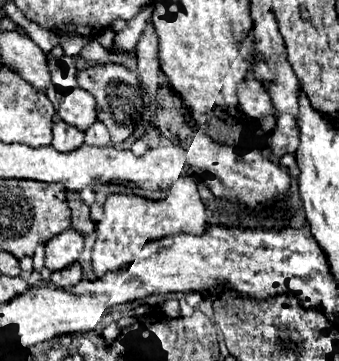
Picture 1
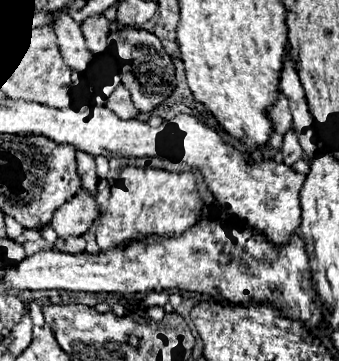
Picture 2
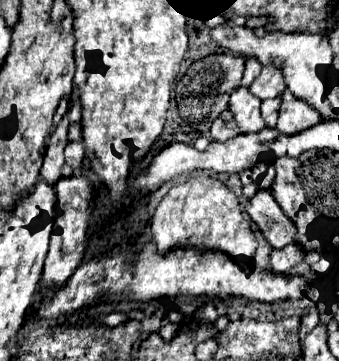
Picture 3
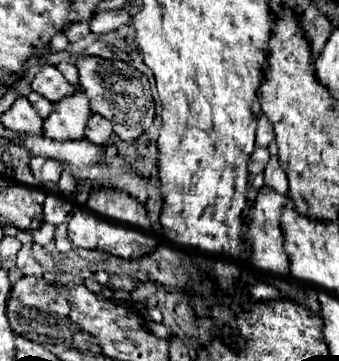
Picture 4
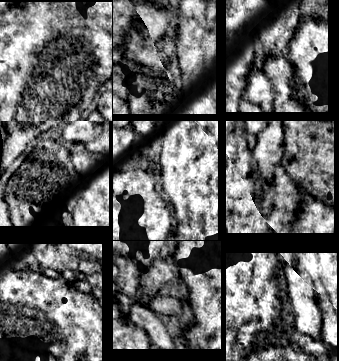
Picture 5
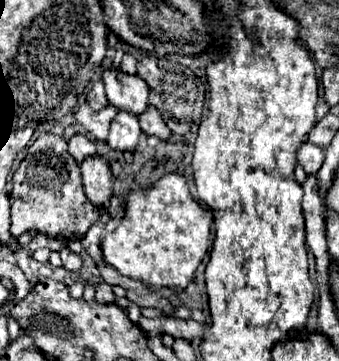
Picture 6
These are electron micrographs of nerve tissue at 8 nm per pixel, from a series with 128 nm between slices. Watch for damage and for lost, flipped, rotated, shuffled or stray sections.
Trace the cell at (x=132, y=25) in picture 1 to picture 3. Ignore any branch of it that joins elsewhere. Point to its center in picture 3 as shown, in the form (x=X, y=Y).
(x=305, y=60)

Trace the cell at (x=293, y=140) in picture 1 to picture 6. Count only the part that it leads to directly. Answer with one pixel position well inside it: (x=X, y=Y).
(x=312, y=160)

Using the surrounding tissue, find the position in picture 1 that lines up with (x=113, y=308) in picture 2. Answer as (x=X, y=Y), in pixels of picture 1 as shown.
(x=127, y=320)

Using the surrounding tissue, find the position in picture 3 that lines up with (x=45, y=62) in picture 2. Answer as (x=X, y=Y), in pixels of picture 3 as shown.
(x=309, y=75)

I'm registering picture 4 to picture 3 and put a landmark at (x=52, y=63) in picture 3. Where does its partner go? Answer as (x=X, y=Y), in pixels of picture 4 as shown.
(x=279, y=59)

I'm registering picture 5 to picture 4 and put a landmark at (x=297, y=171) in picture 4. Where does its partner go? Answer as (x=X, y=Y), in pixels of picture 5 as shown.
(x=295, y=131)

